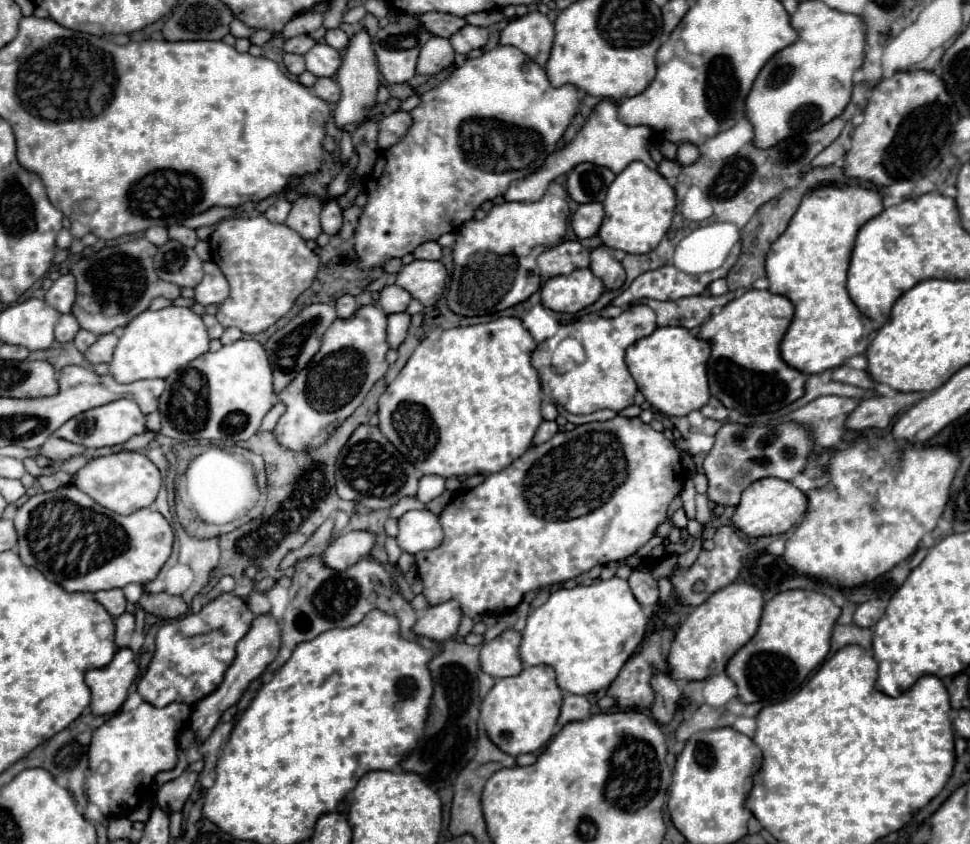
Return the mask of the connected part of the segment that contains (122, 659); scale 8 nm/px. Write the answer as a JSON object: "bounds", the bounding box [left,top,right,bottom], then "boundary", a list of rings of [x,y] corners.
{"bounds":[85,649,137,717],"boundary":[[[119,649],[109,665],[87,671],[85,683],[93,695],[91,713],[97,717],[117,713],[127,697],[135,675],[137,653],[133,653],[131,649]]]}

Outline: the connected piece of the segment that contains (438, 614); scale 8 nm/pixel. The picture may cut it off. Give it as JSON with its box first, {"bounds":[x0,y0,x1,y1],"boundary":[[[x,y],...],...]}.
{"bounds":[413,601,461,645],"boundary":[[[447,601],[435,607],[427,607],[413,625],[413,633],[431,639],[437,645],[443,645],[445,641],[457,635],[459,621],[461,621],[461,609],[457,601]]]}

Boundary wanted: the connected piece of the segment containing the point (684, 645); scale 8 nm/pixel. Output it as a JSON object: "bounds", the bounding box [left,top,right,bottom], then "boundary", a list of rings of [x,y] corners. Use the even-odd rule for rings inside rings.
{"bounds":[667,583,763,681],"boundary":[[[731,583],[715,591],[705,603],[697,605],[679,625],[667,665],[673,679],[705,681],[725,671],[729,659],[755,635],[763,609],[763,595],[747,583]]]}

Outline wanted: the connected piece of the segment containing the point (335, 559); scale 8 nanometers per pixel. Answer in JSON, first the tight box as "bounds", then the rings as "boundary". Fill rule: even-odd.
{"bounds":[321,531,375,571],"boundary":[[[367,531],[343,533],[341,537],[337,537],[327,545],[327,549],[321,555],[321,561],[329,569],[345,571],[351,565],[355,565],[361,557],[369,555],[373,543],[375,543],[373,533],[367,533]]]}

